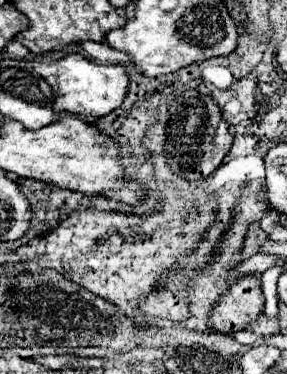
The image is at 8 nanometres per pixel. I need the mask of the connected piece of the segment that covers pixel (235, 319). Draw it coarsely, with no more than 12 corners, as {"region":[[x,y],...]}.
{"region":[[249,272],[217,298],[207,328],[247,330],[263,312],[261,274]]}

